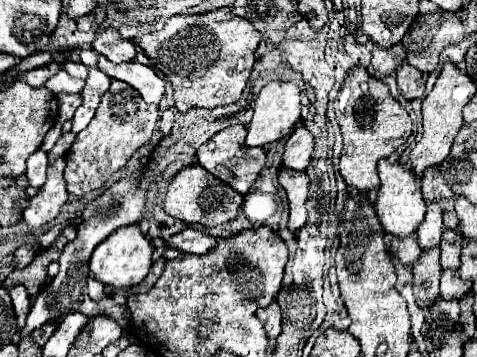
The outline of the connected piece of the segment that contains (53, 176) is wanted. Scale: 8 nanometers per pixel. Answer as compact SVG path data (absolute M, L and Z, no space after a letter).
M64 155L56 157L48 165L46 183L40 187L38 195L28 199L28 205L22 211L22 221L28 225L28 229L38 229L50 223L68 201L68 191L62 175L64 167L66 167L66 157Z

